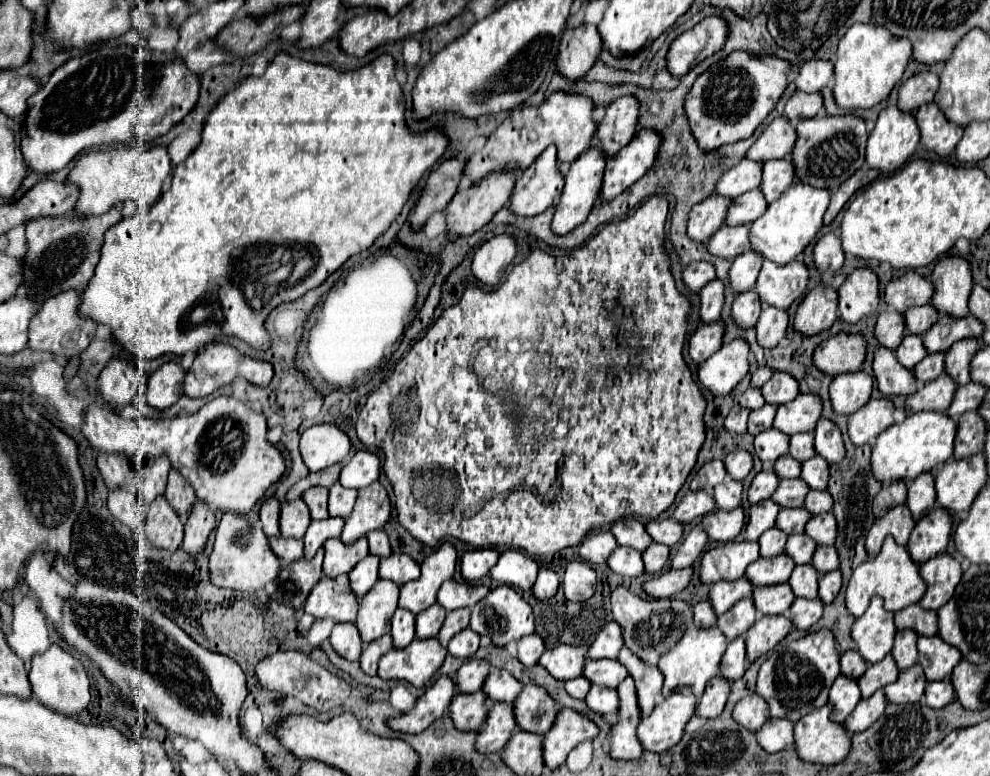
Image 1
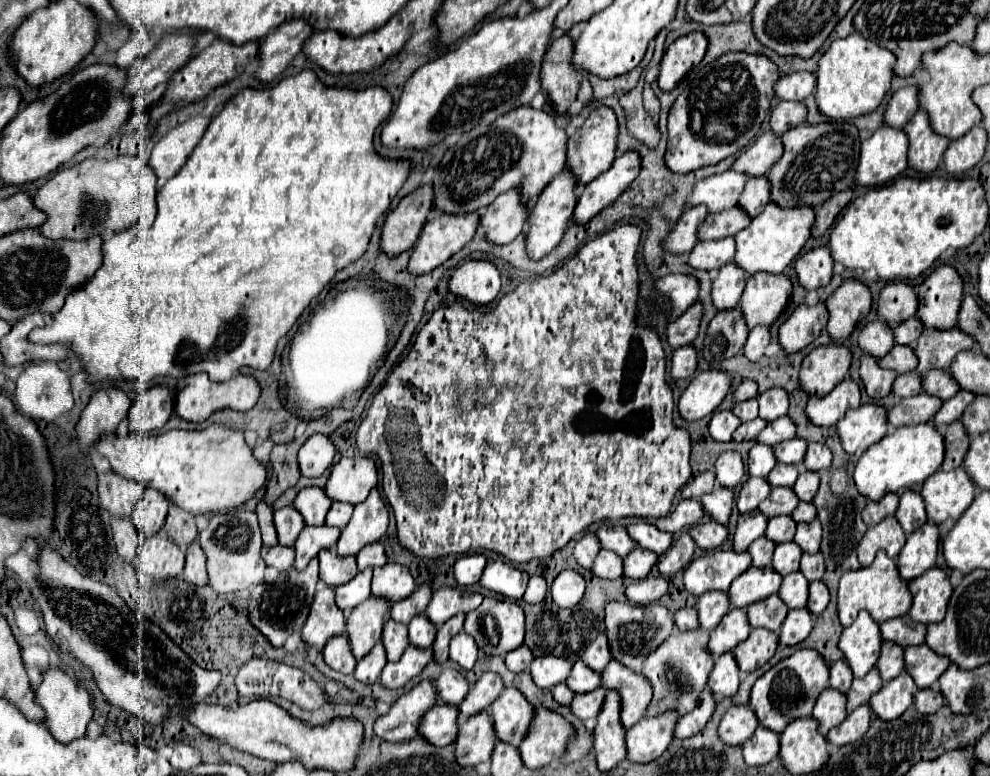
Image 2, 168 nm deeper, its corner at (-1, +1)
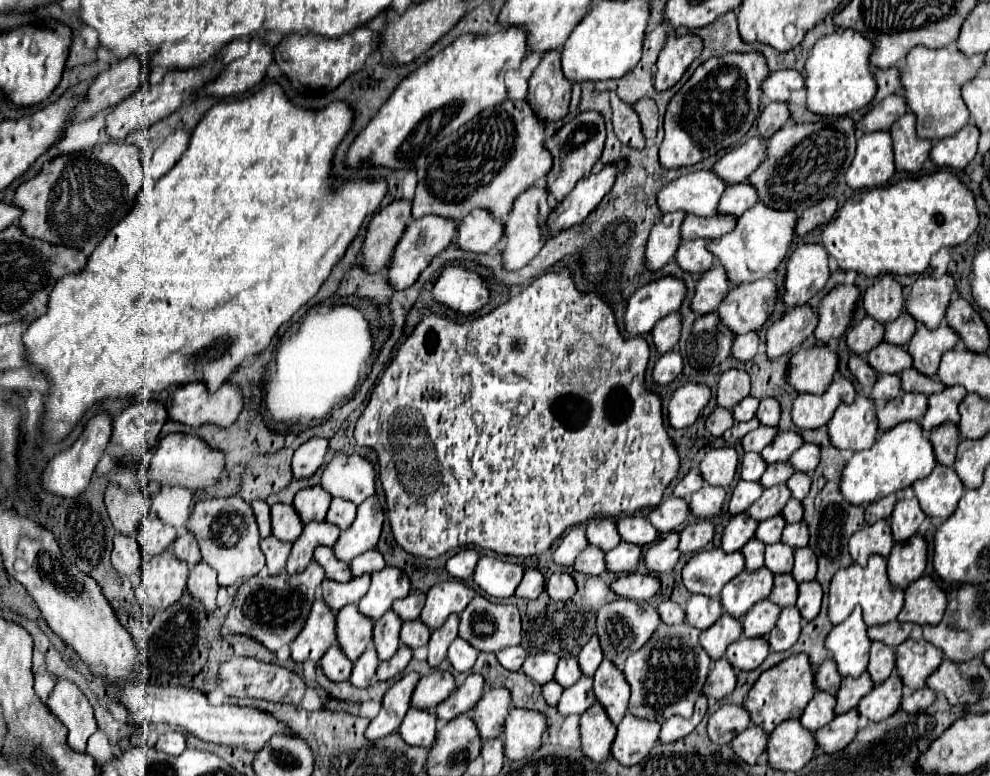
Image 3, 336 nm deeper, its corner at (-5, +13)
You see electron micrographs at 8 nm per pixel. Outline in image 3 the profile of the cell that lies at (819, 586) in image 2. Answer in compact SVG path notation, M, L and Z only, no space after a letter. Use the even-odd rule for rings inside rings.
M812 580L812 582L802 582L800 584L800 592L798 592L798 610L802 612L804 620L814 620L820 612L820 604L822 604L822 586Z

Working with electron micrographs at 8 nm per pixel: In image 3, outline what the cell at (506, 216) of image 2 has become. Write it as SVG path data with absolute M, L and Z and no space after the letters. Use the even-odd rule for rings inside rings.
M476 208L470 212L458 226L458 240L454 240L460 248L472 252L490 252L504 234L504 220L496 218L486 208Z

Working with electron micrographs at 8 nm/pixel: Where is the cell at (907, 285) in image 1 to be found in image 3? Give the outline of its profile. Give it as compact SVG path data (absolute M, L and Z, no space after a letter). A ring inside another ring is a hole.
M882 276L864 294L864 308L876 320L892 322L904 312L904 290L892 276Z

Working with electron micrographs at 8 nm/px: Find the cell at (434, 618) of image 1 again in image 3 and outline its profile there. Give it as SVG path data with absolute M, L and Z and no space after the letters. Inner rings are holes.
M408 620L402 624L402 632L400 632L400 642L410 646L410 648L420 648L426 646L430 640L430 628L426 628L426 624L422 624L422 620Z

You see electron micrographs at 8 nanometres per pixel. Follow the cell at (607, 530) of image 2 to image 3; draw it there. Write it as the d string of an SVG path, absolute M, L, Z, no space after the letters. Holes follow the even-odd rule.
M594 518L588 522L588 542L602 548L604 552L616 548L620 544L618 528L612 518Z

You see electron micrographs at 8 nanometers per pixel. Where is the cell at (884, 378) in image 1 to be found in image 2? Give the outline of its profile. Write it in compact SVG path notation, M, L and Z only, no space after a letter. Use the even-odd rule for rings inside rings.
M864 354L860 360L860 380L864 384L864 390L870 398L884 398L892 390L894 382L894 372L884 370L878 366L876 358Z

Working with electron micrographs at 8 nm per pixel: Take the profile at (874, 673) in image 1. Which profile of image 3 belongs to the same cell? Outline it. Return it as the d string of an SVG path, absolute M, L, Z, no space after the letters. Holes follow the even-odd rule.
M864 672L864 674L858 676L858 678L846 676L846 678L842 680L840 692L836 694L838 704L836 704L834 712L836 712L836 714L844 714L844 712L856 708L858 702L860 702L872 688L874 688L874 682L870 680L870 674L868 674L868 672Z

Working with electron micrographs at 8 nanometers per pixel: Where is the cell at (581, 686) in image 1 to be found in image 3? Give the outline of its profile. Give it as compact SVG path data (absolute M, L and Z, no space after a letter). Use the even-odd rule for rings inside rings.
M552 680L552 682L548 682L548 684L542 686L542 694L544 694L544 698L546 698L546 702L550 706L558 704L558 698L562 696L562 692L564 692L564 688L556 680Z

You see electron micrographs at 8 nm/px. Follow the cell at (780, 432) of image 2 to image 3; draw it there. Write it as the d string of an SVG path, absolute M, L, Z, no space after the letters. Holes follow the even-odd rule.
M760 426L742 438L742 446L746 452L762 452L778 432L778 426Z

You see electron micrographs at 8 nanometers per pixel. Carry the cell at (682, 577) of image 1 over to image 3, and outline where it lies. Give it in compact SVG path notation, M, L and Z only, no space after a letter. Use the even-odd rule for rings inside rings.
M622 574L614 584L612 590L630 600L650 600L660 590L660 580L654 574Z

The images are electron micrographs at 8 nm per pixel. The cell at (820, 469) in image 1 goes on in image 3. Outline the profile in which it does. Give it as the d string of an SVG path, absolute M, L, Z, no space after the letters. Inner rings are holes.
M794 472L792 478L786 482L788 488L792 490L792 498L796 500L804 500L810 492L810 484L812 484L812 478L806 474L806 472Z

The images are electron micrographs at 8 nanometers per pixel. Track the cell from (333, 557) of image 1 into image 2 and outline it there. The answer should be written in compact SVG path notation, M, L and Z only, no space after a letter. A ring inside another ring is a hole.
M322 550L318 558L320 558L320 578L332 588L350 582L358 574L354 556L342 558L332 550Z

